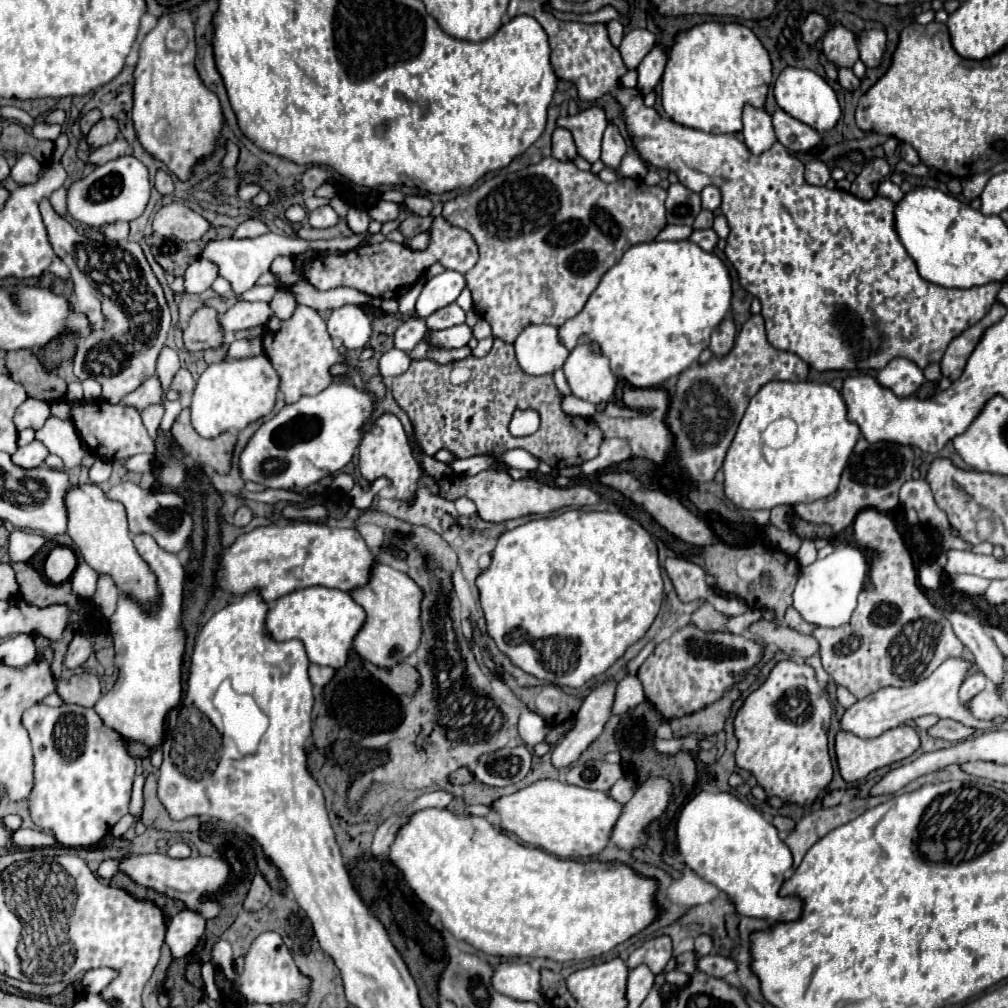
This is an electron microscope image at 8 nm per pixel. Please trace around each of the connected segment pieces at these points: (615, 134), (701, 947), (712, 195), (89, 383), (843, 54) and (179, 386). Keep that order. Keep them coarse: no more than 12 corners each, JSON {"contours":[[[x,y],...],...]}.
{"contours":[[[610,123],[602,139],[604,165],[618,169],[628,147]],[[708,935],[694,939],[694,953],[698,957],[712,951],[712,939]],[[704,187],[700,193],[702,209],[720,207],[720,189]],[[94,379],[82,381],[84,399],[100,401],[102,387]],[[838,23],[822,53],[836,69],[860,59],[854,33]],[[180,369],[172,379],[174,391],[190,393],[196,387],[190,371]]]}

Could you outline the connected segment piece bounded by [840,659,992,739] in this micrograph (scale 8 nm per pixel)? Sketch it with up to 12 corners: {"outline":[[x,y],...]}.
{"outline":[[946,659],[910,687],[884,689],[844,711],[840,729],[870,739],[934,713],[976,731],[958,699],[970,669]]}

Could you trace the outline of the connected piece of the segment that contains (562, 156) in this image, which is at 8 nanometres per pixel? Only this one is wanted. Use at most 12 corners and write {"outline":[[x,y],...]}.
{"outline":[[556,127],[552,157],[574,161],[578,157],[574,139]]}

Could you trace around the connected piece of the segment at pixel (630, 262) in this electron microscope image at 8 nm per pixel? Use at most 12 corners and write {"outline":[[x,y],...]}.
{"outline":[[690,241],[640,243],[558,327],[638,389],[678,377],[730,313]]}

